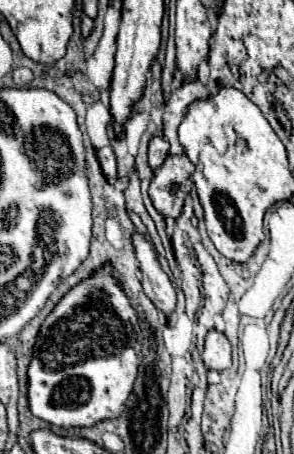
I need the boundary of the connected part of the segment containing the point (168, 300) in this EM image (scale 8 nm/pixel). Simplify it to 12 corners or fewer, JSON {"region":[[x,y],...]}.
{"region":[[139,231],[133,247],[143,289],[155,307],[171,315],[175,287],[161,269],[157,251]]}

